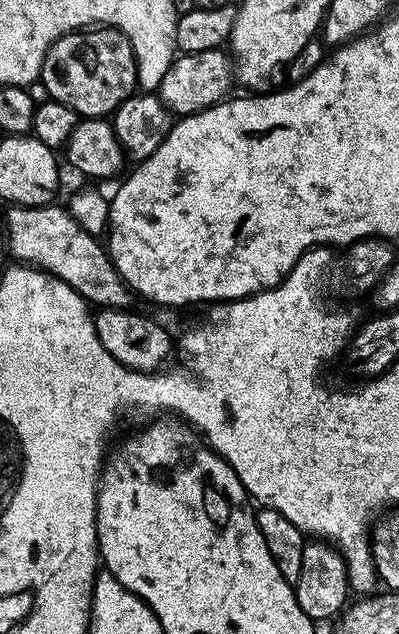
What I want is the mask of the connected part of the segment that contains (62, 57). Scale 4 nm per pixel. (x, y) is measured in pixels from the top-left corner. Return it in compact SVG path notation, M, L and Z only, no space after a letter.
M112 26L84 28L58 38L43 61L41 79L51 100L73 108L83 118L107 118L136 93L137 68L129 40Z

